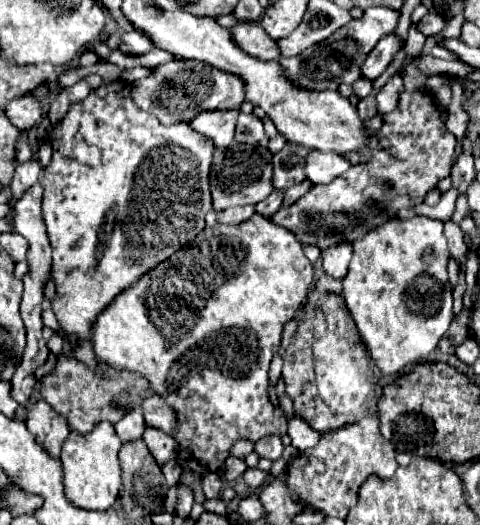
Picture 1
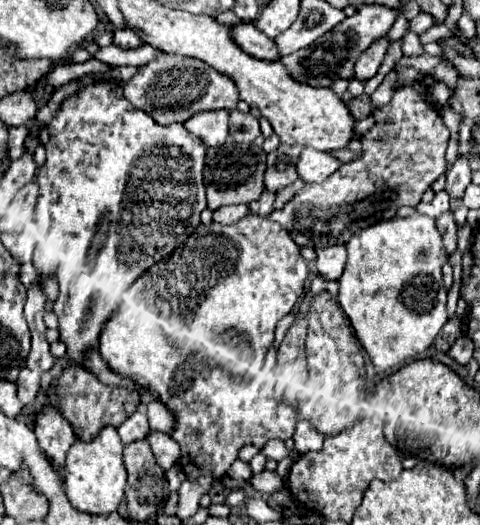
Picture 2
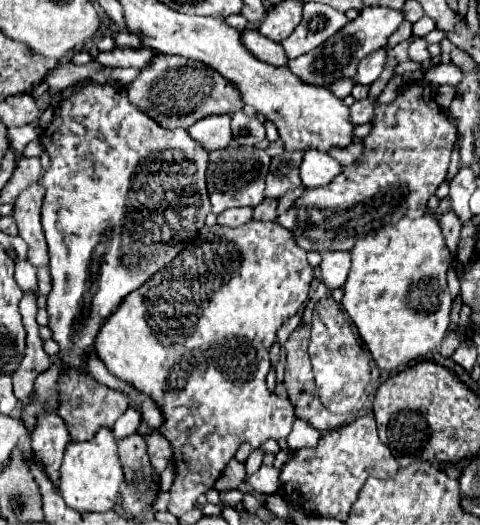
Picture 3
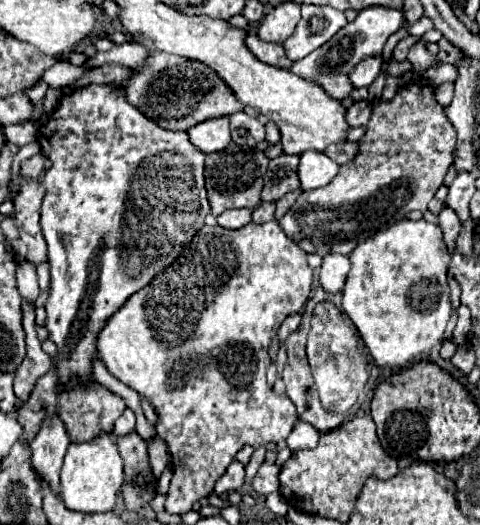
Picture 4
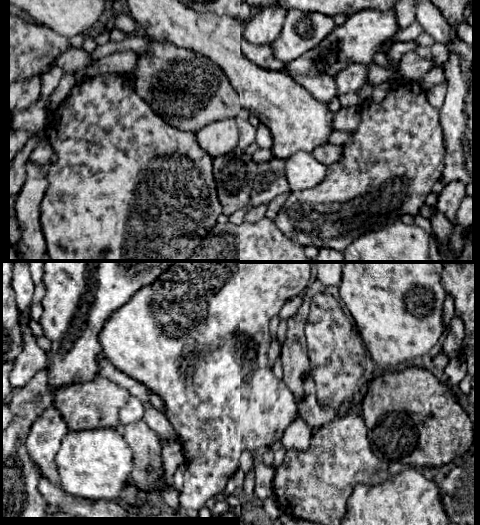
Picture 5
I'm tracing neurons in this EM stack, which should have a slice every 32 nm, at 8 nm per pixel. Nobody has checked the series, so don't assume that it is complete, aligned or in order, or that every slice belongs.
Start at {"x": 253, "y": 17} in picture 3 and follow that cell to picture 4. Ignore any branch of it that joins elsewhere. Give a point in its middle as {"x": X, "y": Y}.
{"x": 253, "y": 12}

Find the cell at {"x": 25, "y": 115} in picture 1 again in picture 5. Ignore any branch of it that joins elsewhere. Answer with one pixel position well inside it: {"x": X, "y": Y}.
{"x": 19, "y": 97}

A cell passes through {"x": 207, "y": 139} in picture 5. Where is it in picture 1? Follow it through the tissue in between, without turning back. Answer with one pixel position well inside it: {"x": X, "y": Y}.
{"x": 221, "y": 125}

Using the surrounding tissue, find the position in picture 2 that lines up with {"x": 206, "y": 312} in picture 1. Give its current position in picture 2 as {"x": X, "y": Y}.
{"x": 201, "y": 310}

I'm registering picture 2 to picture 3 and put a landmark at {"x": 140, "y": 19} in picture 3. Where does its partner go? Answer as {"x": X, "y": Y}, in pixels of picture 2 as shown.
{"x": 135, "y": 16}

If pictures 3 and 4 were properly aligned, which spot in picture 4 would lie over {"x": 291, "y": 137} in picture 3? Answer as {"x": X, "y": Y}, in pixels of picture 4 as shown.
{"x": 291, "y": 137}

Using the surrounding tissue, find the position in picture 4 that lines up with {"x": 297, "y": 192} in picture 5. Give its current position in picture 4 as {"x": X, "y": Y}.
{"x": 305, "y": 193}

